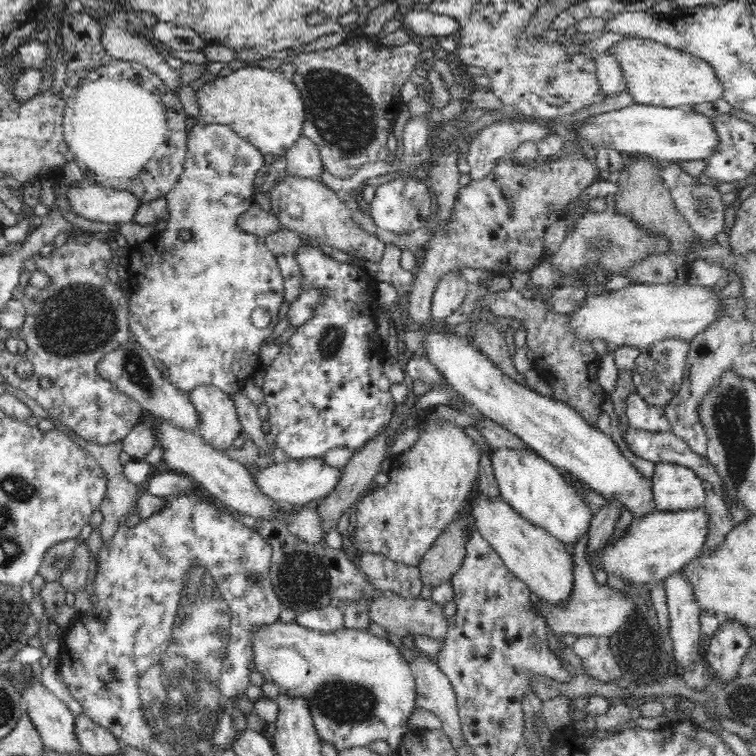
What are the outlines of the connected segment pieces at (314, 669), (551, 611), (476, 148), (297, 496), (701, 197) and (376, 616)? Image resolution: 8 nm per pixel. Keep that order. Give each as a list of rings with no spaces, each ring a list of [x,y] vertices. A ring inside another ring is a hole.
[[[295,621],[276,622],[255,630],[253,648],[256,670],[278,685],[280,695],[306,697],[320,740],[333,743],[336,750],[383,740],[396,752],[407,737],[410,716],[418,710],[415,675],[386,637],[345,627],[321,633]]]
[[[588,534],[580,538],[574,546],[574,588],[570,598],[562,602],[560,606],[551,606],[537,597],[533,599],[534,607],[545,617],[549,633],[576,634],[578,637],[580,635],[609,637],[621,630],[637,610],[637,602],[634,598],[630,598],[629,594],[622,593],[622,590],[614,586],[600,585],[596,582],[592,573],[592,565],[586,561],[587,542]]]
[[[515,119],[515,121],[505,120],[492,123],[474,136],[470,142],[470,148],[466,154],[467,162],[470,165],[471,180],[480,181],[492,172],[492,168],[496,166],[496,160],[513,153],[522,142],[540,143],[543,138],[553,132],[546,127],[543,121],[535,121],[533,119]]]
[[[320,457],[298,460],[280,458],[266,468],[260,467],[255,475],[255,480],[257,480],[259,488],[274,501],[281,504],[303,505],[333,493],[342,476],[342,468],[328,466],[320,460]]]
[[[676,163],[663,165],[663,181],[671,190],[671,197],[675,202],[676,208],[680,214],[686,218],[690,228],[694,231],[696,238],[714,241],[714,236],[726,230],[726,210],[728,205],[722,201],[722,193],[716,189],[716,185],[699,184],[698,179],[688,174],[682,169],[682,166]]]
[[[392,591],[383,592],[380,598],[369,603],[371,622],[382,626],[389,634],[399,637],[406,635],[424,635],[433,639],[444,639],[449,628],[449,620],[444,616],[442,604],[421,596],[404,598]]]

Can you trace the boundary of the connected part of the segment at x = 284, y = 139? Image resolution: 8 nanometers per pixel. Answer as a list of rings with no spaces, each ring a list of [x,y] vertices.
[[[258,66],[243,67],[227,76],[216,77],[214,80],[206,82],[196,91],[196,96],[199,104],[200,122],[209,125],[229,126],[238,136],[252,144],[263,155],[270,153],[275,157],[284,157],[303,134],[306,109],[302,93],[293,80],[285,79],[278,71]]]

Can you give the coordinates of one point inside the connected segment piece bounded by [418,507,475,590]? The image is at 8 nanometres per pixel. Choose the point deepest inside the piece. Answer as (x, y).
(445, 556)

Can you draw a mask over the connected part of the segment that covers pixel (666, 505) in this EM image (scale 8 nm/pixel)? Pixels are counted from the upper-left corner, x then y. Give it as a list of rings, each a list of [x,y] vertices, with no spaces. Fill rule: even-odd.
[[[673,462],[655,463],[652,480],[656,510],[696,510],[704,507],[705,484],[690,467]]]

